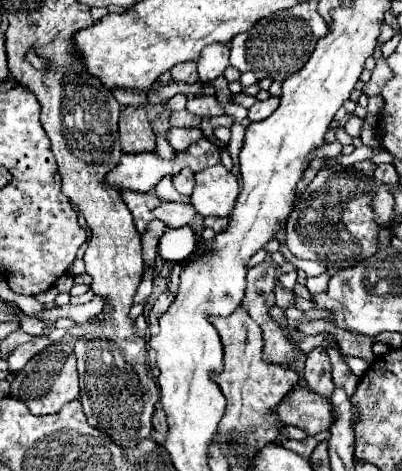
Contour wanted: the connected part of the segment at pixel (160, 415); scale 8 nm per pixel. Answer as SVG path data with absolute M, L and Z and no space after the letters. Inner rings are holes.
M157 407L153 418L152 418L153 428L160 433L160 435L164 435L164 433L168 432L168 425L166 422L166 415L162 408Z

